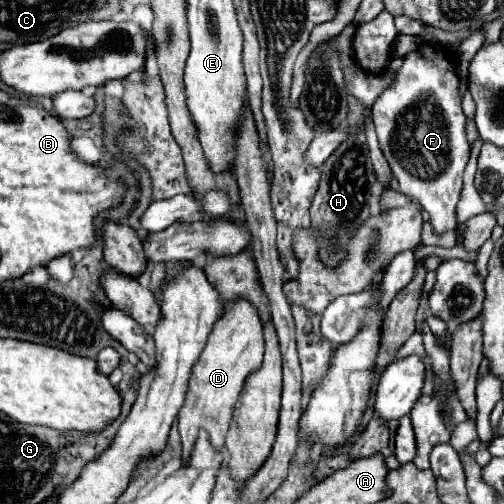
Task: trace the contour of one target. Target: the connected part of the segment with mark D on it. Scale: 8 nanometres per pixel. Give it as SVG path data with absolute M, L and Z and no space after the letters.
M236 299L226 305L222 317L216 321L212 333L208 335L208 343L200 353L198 361L192 367L192 375L188 381L188 393L178 413L178 429L182 437L182 461L188 461L188 453L196 443L196 435L200 429L210 433L214 447L224 447L224 437L228 433L230 417L238 395L244 387L248 375L260 369L264 357L264 323L258 315L258 309L248 299Z

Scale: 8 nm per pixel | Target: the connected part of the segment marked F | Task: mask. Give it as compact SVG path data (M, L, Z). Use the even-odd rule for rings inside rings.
M420 45L404 57L396 83L376 99L374 125L380 149L398 181L400 193L416 199L430 213L436 233L456 227L462 173L470 159L466 117L460 107L456 55L444 45Z

